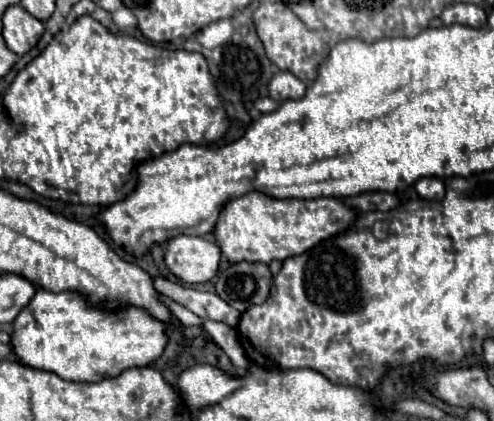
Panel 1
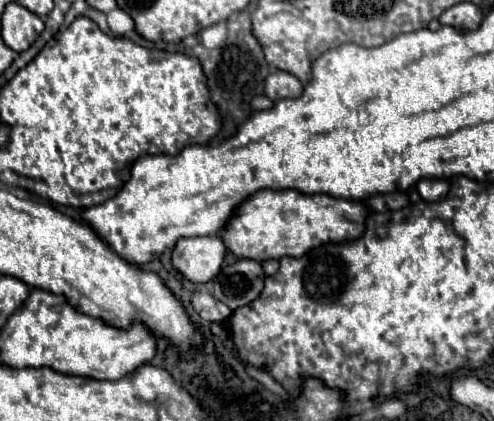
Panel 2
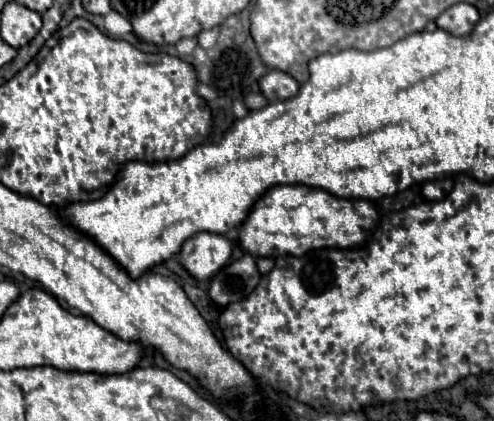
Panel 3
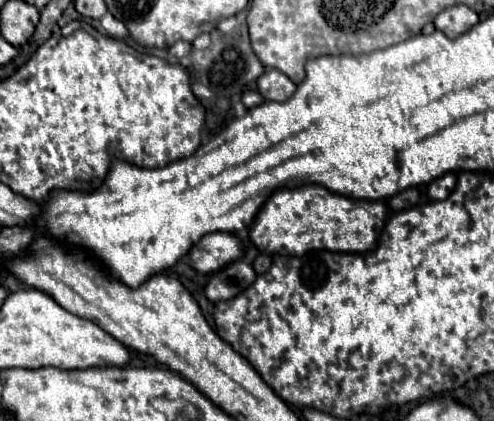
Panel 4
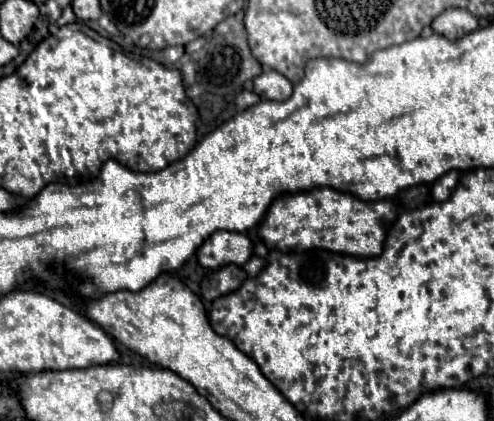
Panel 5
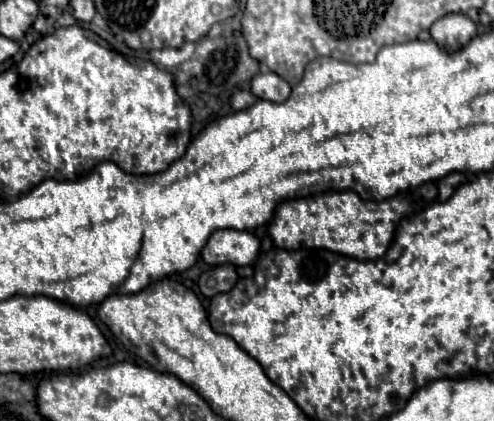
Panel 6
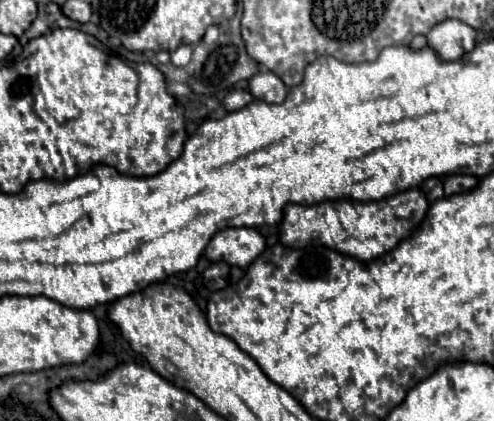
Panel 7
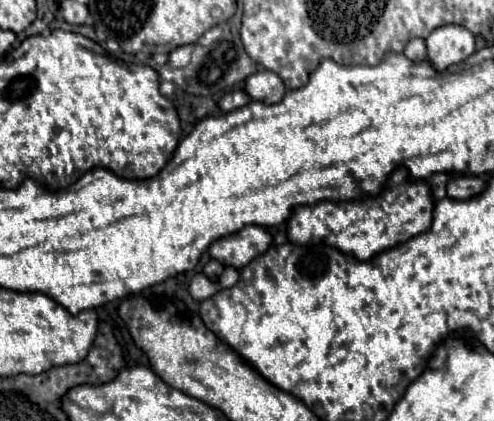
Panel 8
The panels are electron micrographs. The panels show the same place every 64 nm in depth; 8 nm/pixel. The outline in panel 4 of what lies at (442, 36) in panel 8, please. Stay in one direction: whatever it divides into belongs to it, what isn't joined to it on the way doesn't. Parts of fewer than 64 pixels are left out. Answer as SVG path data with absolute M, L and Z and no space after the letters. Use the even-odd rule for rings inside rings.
M452 6L446 8L444 12L440 12L434 18L434 26L436 30L444 32L448 38L456 38L462 36L464 32L468 32L468 28L478 24L478 14L472 12L468 6Z

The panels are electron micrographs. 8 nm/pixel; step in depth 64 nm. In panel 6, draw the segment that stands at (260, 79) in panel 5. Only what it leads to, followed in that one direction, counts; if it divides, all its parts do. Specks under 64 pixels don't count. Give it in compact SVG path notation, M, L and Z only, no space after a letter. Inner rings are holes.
M260 72L252 78L252 94L270 102L284 102L290 96L290 84L274 72Z

